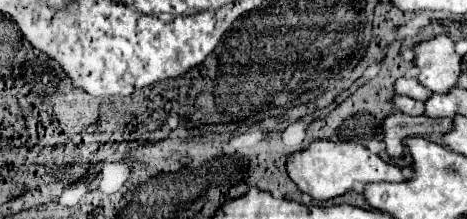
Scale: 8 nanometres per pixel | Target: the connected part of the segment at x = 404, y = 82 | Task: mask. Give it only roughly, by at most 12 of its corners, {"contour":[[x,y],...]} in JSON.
{"contour":[[398,78],[396,94],[426,100],[432,94],[416,78]]}

